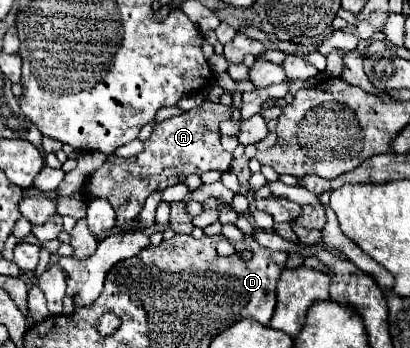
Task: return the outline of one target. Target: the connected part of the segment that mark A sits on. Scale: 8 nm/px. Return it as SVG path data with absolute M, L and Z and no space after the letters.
M204 100L202 106L182 112L180 116L172 116L164 122L158 122L144 142L144 150L132 158L108 156L102 168L94 170L94 174L86 182L86 192L90 196L104 196L116 210L116 228L128 230L130 222L138 218L144 208L146 198L154 190L164 190L178 182L184 182L190 174L202 174L208 170L226 172L230 168L230 154L226 154L220 146L220 130L218 124L231 117L231 107Z

